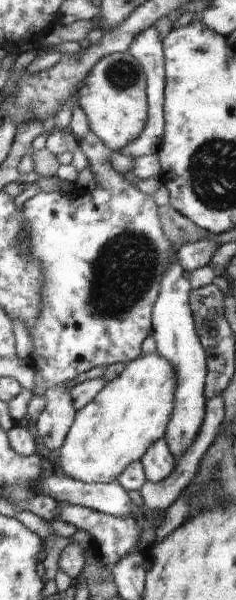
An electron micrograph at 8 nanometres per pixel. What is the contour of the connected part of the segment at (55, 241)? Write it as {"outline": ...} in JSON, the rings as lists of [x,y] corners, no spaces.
{"outline":[[[88,131],[84,139],[78,140],[78,145],[95,176],[95,189],[76,199],[70,199],[67,193],[62,192],[40,192],[24,204],[25,215],[30,223],[30,253],[44,265],[46,275],[46,283],[42,287],[42,291],[46,291],[45,310],[38,323],[27,329],[34,349],[29,362],[38,369],[34,377],[34,392],[46,399],[46,407],[37,417],[33,432],[39,434],[42,443],[55,453],[62,447],[77,412],[66,384],[80,373],[92,369],[100,371],[109,365],[128,363],[140,357],[142,341],[151,335],[153,329],[152,309],[160,293],[162,275],[166,273],[170,259],[176,252],[162,233],[158,205],[152,194],[140,191],[110,165],[112,151],[94,132]]]}

